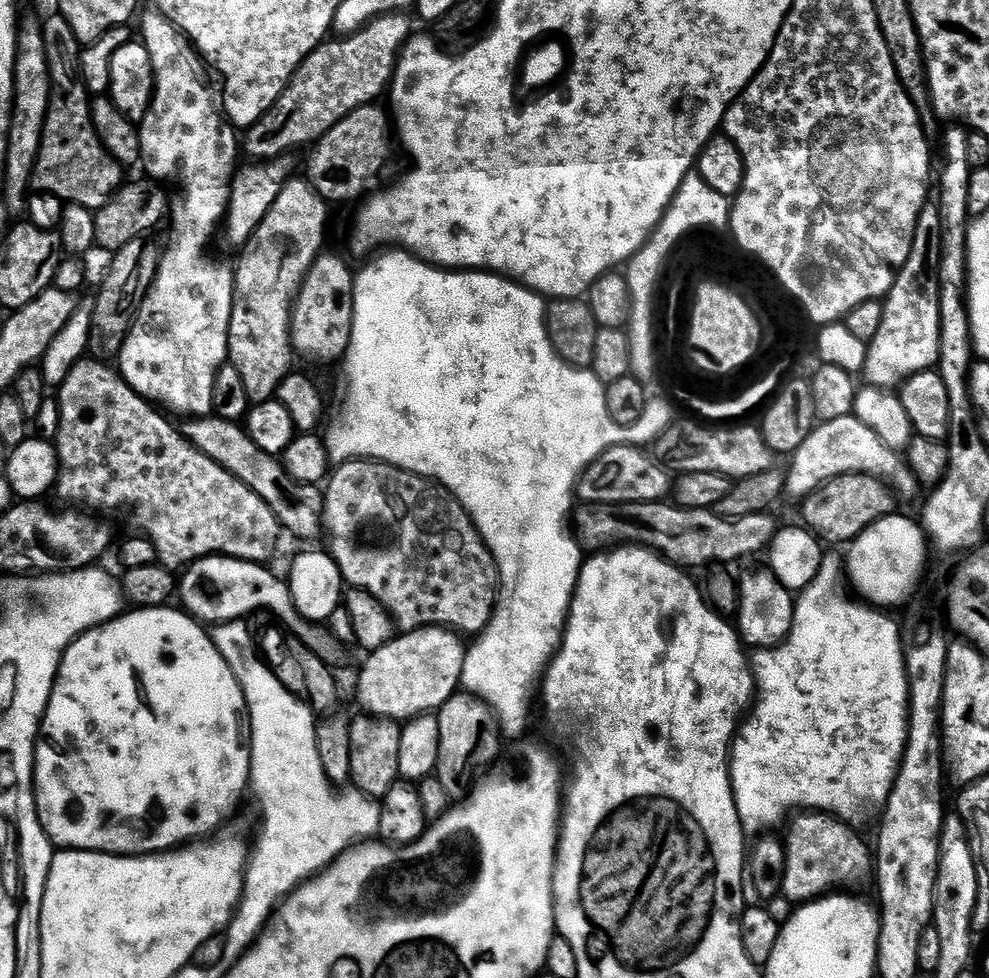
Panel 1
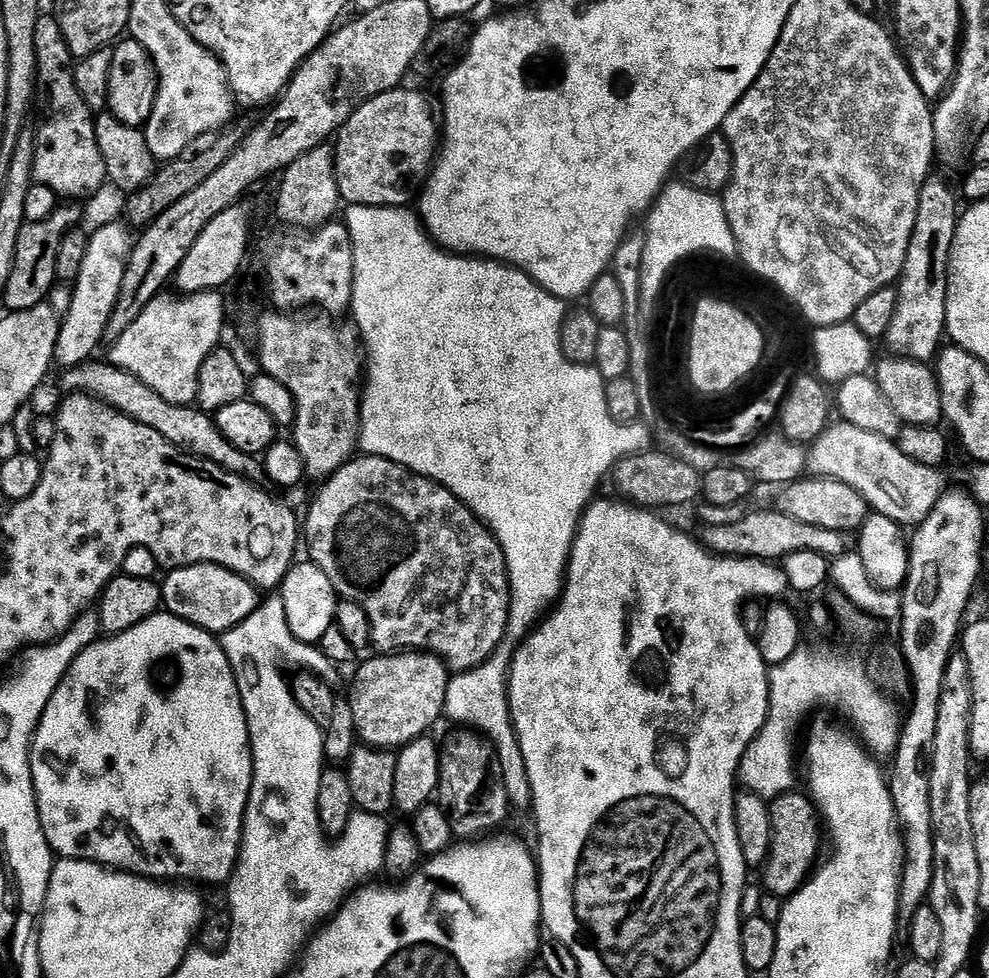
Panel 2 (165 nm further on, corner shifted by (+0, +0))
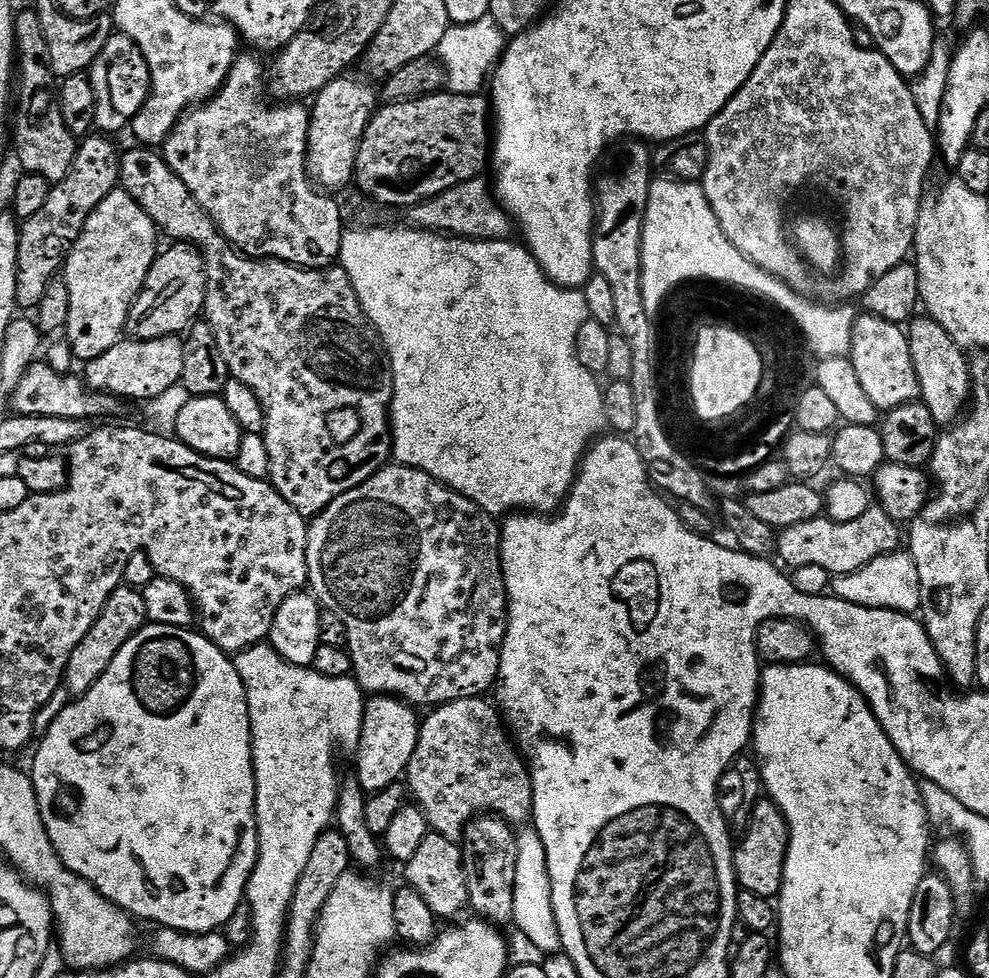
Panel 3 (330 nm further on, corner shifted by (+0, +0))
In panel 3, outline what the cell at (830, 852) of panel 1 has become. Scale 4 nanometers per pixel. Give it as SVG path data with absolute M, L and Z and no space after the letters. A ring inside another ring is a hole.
M771 798L760 799L752 811L752 820L741 836L744 837L741 840L739 837L734 848L737 885L750 894L779 897L788 857L788 823L784 811Z

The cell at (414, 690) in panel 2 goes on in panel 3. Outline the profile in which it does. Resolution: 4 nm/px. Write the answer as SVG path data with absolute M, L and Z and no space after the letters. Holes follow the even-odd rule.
M376 694L365 703L360 747L354 752L354 777L366 794L386 790L386 786L397 783L407 773L410 758L418 746L422 723L421 717L416 717L416 712L417 709L407 700L395 696Z

